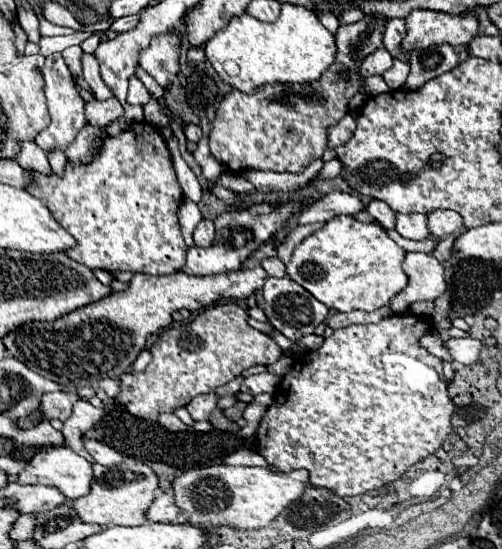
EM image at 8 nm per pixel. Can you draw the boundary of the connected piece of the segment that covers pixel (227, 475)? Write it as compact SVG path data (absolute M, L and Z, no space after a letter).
M210 465L184 471L174 477L172 493L176 507L188 515L190 525L210 527L226 525L236 531L252 531L270 525L294 499L308 487L308 471L298 469L292 473L272 471L264 467L232 467L232 465Z

